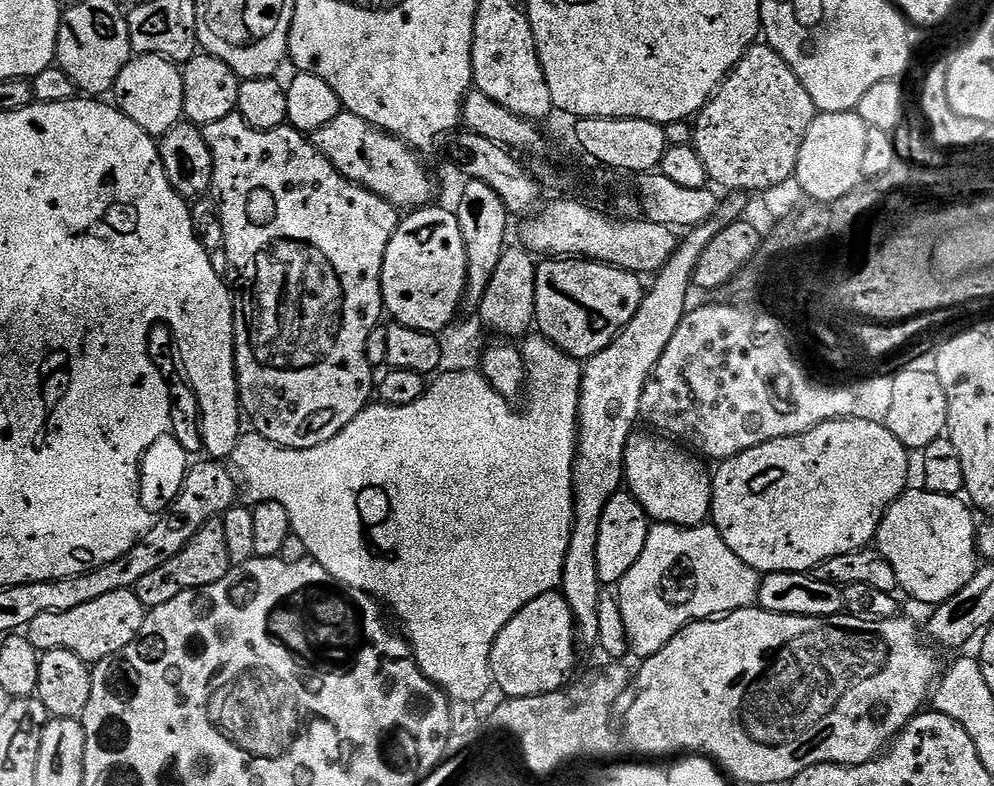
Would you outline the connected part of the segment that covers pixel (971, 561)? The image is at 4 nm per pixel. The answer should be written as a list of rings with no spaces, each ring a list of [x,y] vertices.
[[[905,490],[886,510],[874,544],[894,568],[901,593],[904,591],[927,606],[944,604],[974,578],[978,567],[978,521],[972,517],[973,509],[960,496],[912,491]]]

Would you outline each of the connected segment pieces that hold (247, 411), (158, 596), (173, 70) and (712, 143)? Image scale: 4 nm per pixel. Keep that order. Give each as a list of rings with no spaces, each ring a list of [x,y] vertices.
[[[238,114],[227,116],[226,118],[218,118],[218,122],[210,122],[203,125],[204,137],[206,138],[206,146],[210,146],[210,154],[214,162],[214,174],[212,175],[212,186],[214,196],[220,199],[220,228],[224,231],[224,252],[228,255],[228,264],[232,267],[232,276],[236,279],[234,283],[234,299],[232,309],[234,310],[234,318],[236,319],[236,381],[238,382],[238,390],[240,391],[240,406],[243,415],[248,420],[251,427],[262,438],[266,438],[271,444],[275,444],[277,448],[313,448],[322,442],[326,442],[330,438],[337,436],[350,422],[354,422],[354,418],[358,418],[358,414],[363,408],[368,407],[374,396],[374,376],[372,380],[372,372],[374,366],[366,358],[366,338],[370,338],[372,331],[381,323],[380,315],[385,315],[384,295],[382,294],[382,286],[380,279],[382,278],[382,266],[386,258],[386,246],[390,246],[390,238],[394,238],[396,228],[400,225],[402,219],[401,213],[391,204],[386,202],[378,194],[374,194],[369,188],[362,188],[359,184],[355,184],[352,180],[348,180],[339,170],[329,162],[327,158],[319,152],[311,139],[305,133],[298,131],[291,126],[275,128],[274,130],[254,130],[248,123]]]
[[[219,518],[208,520],[170,562],[162,562],[158,570],[150,570],[146,578],[142,578],[134,589],[138,602],[142,602],[145,610],[151,610],[170,602],[170,598],[178,598],[186,590],[205,588],[222,578],[226,578],[229,568],[233,567],[230,562],[230,554],[226,551],[226,534],[222,531],[222,522]]]
[[[133,55],[126,66],[122,66],[122,74],[118,74],[111,95],[116,96],[115,107],[153,138],[166,135],[175,124],[185,119],[184,73],[181,65],[161,56]]]
[[[757,42],[736,63],[708,105],[696,113],[690,143],[717,189],[728,188],[724,190],[732,194],[763,194],[768,188],[795,177],[802,138],[806,138],[806,130],[810,130],[810,122],[817,114],[810,94],[806,94],[806,86],[798,82],[790,66],[767,43]]]

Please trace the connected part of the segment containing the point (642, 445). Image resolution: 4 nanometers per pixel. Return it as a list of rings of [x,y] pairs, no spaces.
[[[633,434],[628,439],[628,445],[624,451],[624,478],[627,491],[631,492],[632,497],[640,503],[649,521],[658,524],[673,524],[679,528],[697,528],[709,519],[712,510],[713,473],[710,468],[708,472],[709,465],[699,455],[677,446],[671,439],[661,438],[656,434],[648,435],[652,436]]]

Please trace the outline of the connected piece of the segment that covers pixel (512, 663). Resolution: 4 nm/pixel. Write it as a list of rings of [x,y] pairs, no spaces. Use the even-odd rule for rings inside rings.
[[[559,591],[542,594],[542,598],[534,598],[534,602],[522,606],[522,610],[502,626],[490,654],[488,668],[492,671],[492,683],[508,698],[557,692],[573,675],[576,648],[576,620],[566,598]]]

